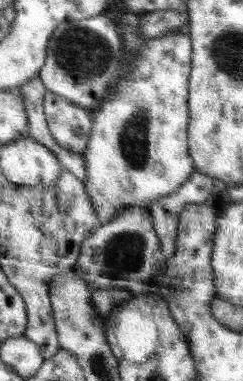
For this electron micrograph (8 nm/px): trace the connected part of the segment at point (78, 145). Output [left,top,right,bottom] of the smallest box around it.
[45,90,94,153]

